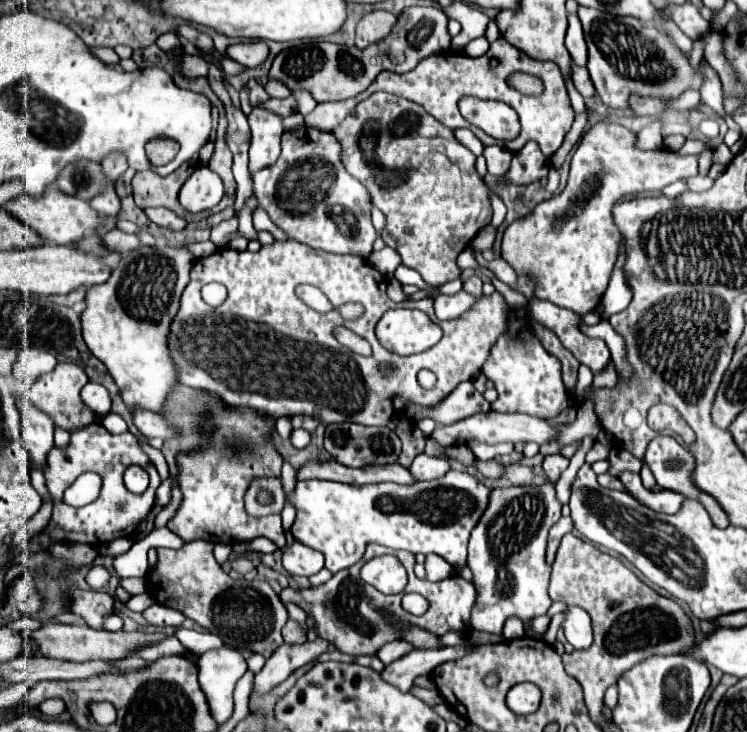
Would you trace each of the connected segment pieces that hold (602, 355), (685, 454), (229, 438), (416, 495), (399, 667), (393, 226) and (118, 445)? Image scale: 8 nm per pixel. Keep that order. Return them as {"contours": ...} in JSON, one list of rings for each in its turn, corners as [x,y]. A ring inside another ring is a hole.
{"contours":[[[[533,298],[531,300],[531,318],[539,322],[541,326],[555,332],[555,336],[561,340],[563,346],[569,348],[569,352],[585,366],[591,368],[593,374],[599,374],[607,364],[611,362],[611,356],[607,352],[607,344],[599,338],[591,338],[581,332],[583,320],[579,314],[571,310],[563,310],[547,300]]],[[[657,436],[655,440],[651,440],[651,444],[647,446],[647,452],[645,452],[645,464],[651,468],[657,484],[665,490],[673,490],[673,492],[679,492],[679,494],[685,494],[687,498],[693,498],[693,500],[699,500],[705,510],[709,512],[713,524],[717,528],[727,528],[729,526],[729,516],[727,512],[723,512],[721,504],[707,492],[703,492],[701,488],[695,488],[695,482],[693,482],[693,470],[695,470],[695,456],[691,456],[691,452],[681,446],[675,438],[671,436]]],[[[217,406],[213,410],[213,420],[211,420],[211,448],[199,454],[179,454],[179,486],[183,492],[183,504],[177,510],[177,514],[167,522],[167,528],[181,536],[181,540],[191,542],[197,538],[215,538],[219,542],[249,542],[257,536],[269,538],[277,548],[285,548],[285,530],[281,526],[281,516],[261,516],[255,518],[245,512],[245,502],[243,496],[251,484],[251,480],[261,478],[261,476],[281,476],[281,456],[275,452],[271,442],[267,440],[267,430],[269,430],[271,418],[265,422],[259,412],[249,410],[249,408],[229,408],[229,406]],[[229,442],[235,442],[241,450],[231,452],[227,448]]],[[[451,470],[443,478],[431,482],[417,482],[413,486],[399,486],[393,482],[381,484],[341,484],[327,480],[303,480],[297,482],[293,492],[293,504],[297,508],[297,518],[291,526],[291,534],[297,542],[319,550],[325,554],[325,568],[329,572],[339,572],[351,568],[363,558],[363,552],[369,542],[393,548],[393,550],[409,550],[413,554],[439,554],[451,566],[465,566],[467,560],[467,540],[471,530],[479,522],[479,516],[487,510],[491,490],[479,482],[475,476],[459,470]]],[[[465,640],[459,646],[449,646],[449,648],[429,648],[429,650],[411,650],[403,658],[391,662],[385,666],[381,672],[383,680],[397,686],[401,692],[409,692],[417,676],[431,674],[439,664],[451,662],[451,660],[461,660],[463,656],[469,656],[479,648],[481,644],[475,640]]],[[[375,92],[367,100],[359,102],[333,130],[333,134],[341,140],[341,158],[347,172],[367,186],[373,196],[373,204],[387,216],[387,230],[383,232],[385,244],[397,250],[403,264],[415,268],[429,286],[441,286],[457,278],[461,274],[455,264],[457,254],[465,250],[477,232],[491,222],[493,214],[489,200],[491,186],[479,176],[475,154],[457,142],[453,130],[439,124],[439,120],[429,116],[423,106],[387,92]]],[[[99,422],[89,424],[87,428],[77,428],[71,432],[71,440],[63,448],[53,448],[47,456],[47,468],[45,468],[45,480],[47,480],[47,490],[51,492],[55,506],[53,506],[53,516],[49,526],[45,528],[47,534],[51,534],[57,540],[67,540],[67,542],[81,542],[81,544],[107,544],[113,538],[119,536],[133,536],[135,530],[139,528],[139,522],[147,518],[147,512],[155,506],[155,490],[159,488],[161,480],[151,464],[149,456],[143,452],[139,440],[131,434],[125,432],[121,436],[111,436]],[[129,466],[141,466],[149,478],[151,484],[147,492],[143,494],[131,494],[125,484],[123,484],[123,472]],[[83,472],[97,472],[103,480],[101,494],[97,496],[95,502],[83,506],[83,508],[73,508],[63,504],[63,492],[83,474]]]]}

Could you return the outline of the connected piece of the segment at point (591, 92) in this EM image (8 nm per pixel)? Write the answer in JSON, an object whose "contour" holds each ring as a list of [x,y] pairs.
{"contour":[[[573,66],[573,84],[575,84],[575,88],[579,90],[579,94],[583,96],[583,98],[591,98],[591,96],[595,96],[595,88],[593,88],[593,82],[591,82],[591,78],[589,78],[589,72],[587,72],[587,68],[579,68],[579,66]]]}

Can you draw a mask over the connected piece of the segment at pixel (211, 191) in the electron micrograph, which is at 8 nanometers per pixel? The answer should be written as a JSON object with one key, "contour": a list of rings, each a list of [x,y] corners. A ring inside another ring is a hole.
{"contour":[[[207,166],[197,168],[179,192],[179,202],[189,212],[209,210],[209,208],[217,206],[221,198],[223,198],[223,182]]]}

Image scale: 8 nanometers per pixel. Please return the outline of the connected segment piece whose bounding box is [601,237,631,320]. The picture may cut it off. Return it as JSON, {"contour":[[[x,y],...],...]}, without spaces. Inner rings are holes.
{"contour":[[[621,237],[619,244],[619,256],[609,280],[609,286],[605,290],[605,296],[601,300],[605,314],[601,316],[603,320],[607,320],[611,314],[617,314],[621,310],[625,310],[631,302],[631,288],[627,284],[627,276],[625,276],[625,240]]]}

